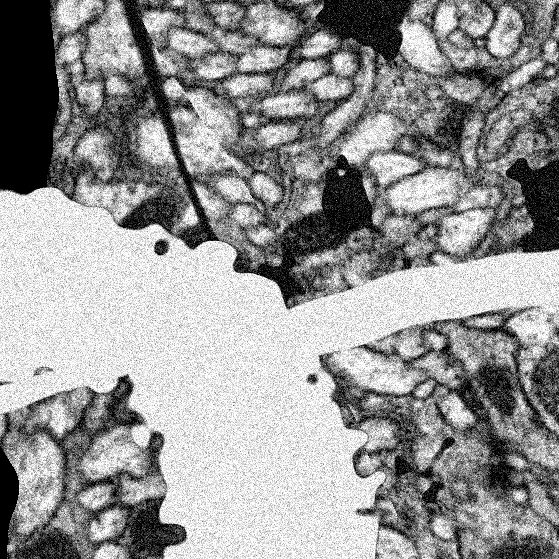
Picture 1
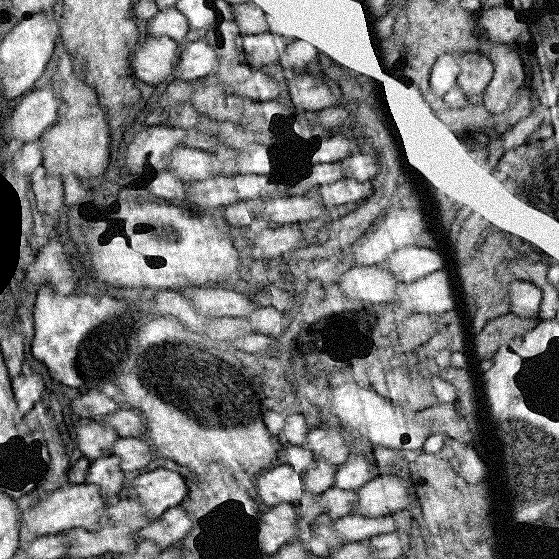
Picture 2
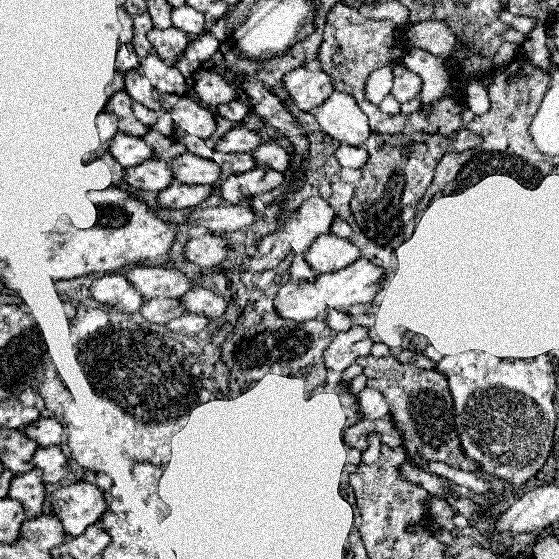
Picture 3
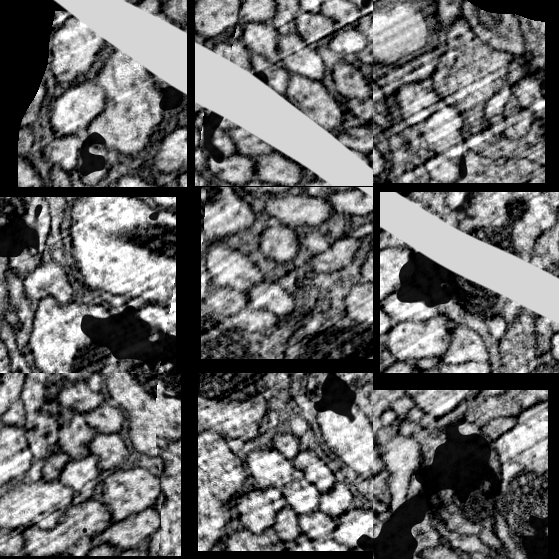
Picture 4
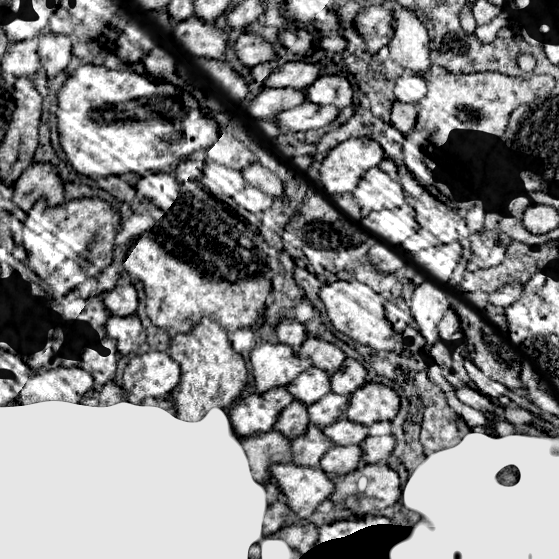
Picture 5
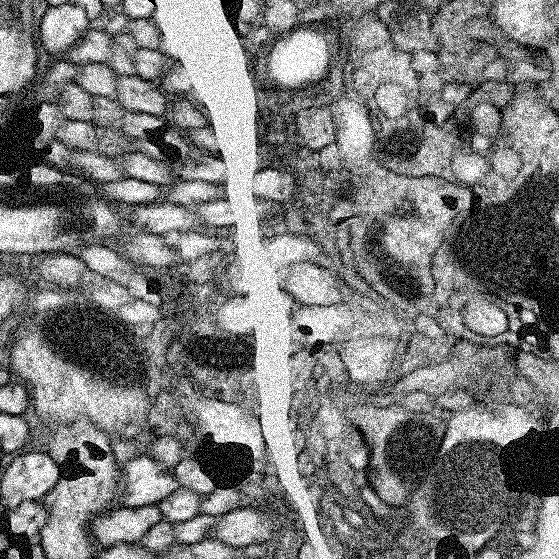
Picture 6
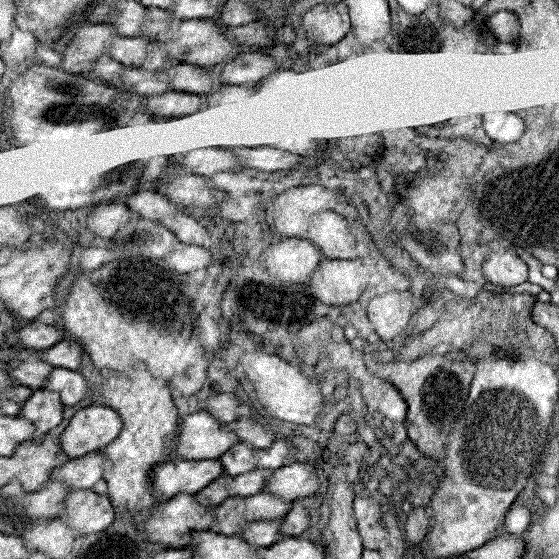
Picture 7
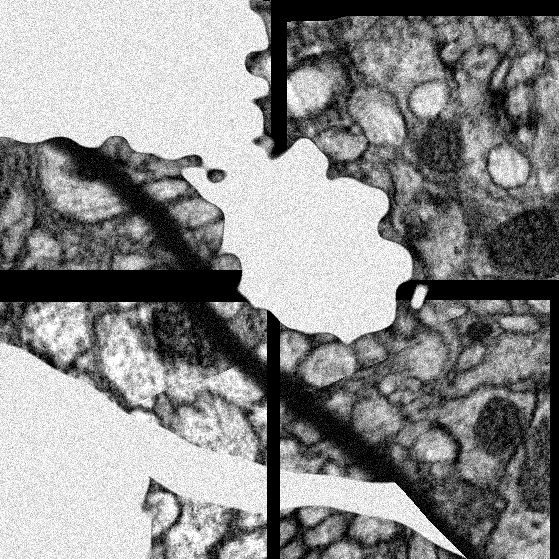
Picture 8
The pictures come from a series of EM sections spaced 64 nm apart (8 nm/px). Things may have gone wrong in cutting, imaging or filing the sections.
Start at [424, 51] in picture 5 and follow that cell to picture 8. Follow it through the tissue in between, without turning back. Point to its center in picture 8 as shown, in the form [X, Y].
[375, 111]

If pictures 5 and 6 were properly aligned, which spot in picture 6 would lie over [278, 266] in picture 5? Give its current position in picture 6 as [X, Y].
[164, 381]

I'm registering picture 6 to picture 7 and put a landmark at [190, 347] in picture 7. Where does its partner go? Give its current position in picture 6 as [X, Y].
[132, 391]

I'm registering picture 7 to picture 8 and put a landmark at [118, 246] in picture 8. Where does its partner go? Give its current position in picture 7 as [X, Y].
[79, 239]

